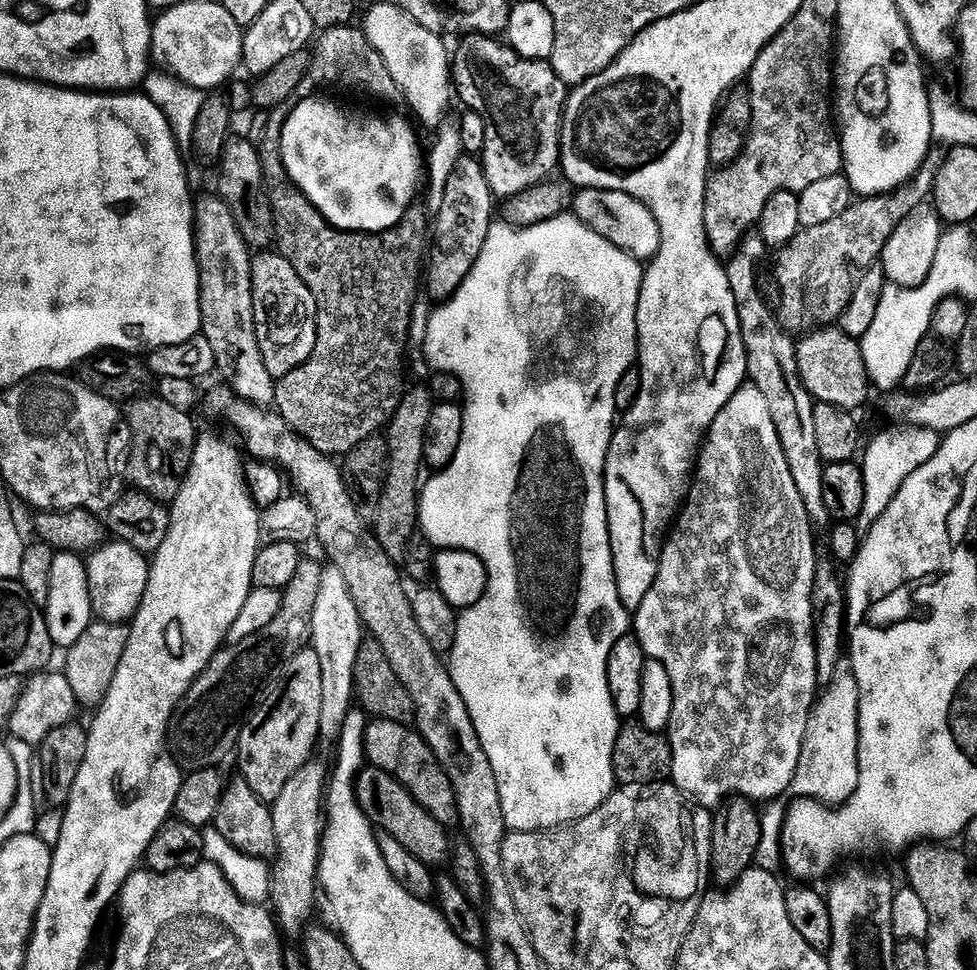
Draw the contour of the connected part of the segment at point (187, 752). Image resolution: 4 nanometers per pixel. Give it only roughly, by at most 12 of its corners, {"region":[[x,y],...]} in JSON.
{"region":[[301,559],[274,622],[221,647],[168,724],[216,768],[309,647],[323,572]]}

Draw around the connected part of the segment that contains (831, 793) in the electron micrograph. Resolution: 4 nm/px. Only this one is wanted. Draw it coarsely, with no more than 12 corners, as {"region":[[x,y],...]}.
{"region":[[860,692],[813,703],[791,791],[839,806],[858,786]]}

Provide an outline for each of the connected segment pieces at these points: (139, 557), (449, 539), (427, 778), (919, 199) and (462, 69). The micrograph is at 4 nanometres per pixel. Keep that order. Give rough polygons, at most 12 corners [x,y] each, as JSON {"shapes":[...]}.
{"shapes":[[[113,539],[86,563],[93,617],[128,624],[149,557]],[[494,222],[422,536],[505,829],[617,787],[604,493],[645,265]],[[375,719],[371,767],[389,773],[440,825],[457,799],[429,744],[407,724]],[[939,147],[775,253],[781,328],[835,325],[890,234],[925,207]],[[468,34],[454,92],[485,123],[493,197],[557,171],[569,89],[547,60]]]}

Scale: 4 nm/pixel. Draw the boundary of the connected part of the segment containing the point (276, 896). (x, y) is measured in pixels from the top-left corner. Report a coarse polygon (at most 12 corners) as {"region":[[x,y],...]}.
{"region":[[305,766],[271,801],[271,911],[305,935],[318,896],[326,776]]}

